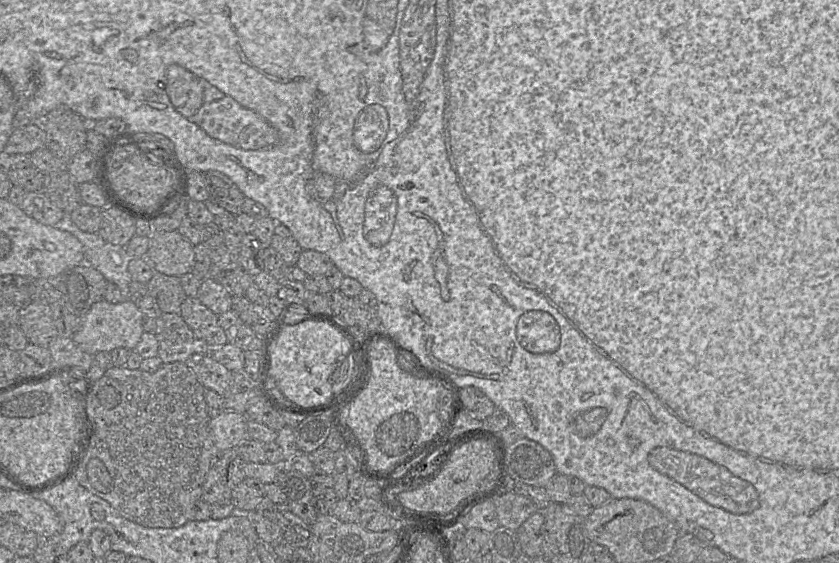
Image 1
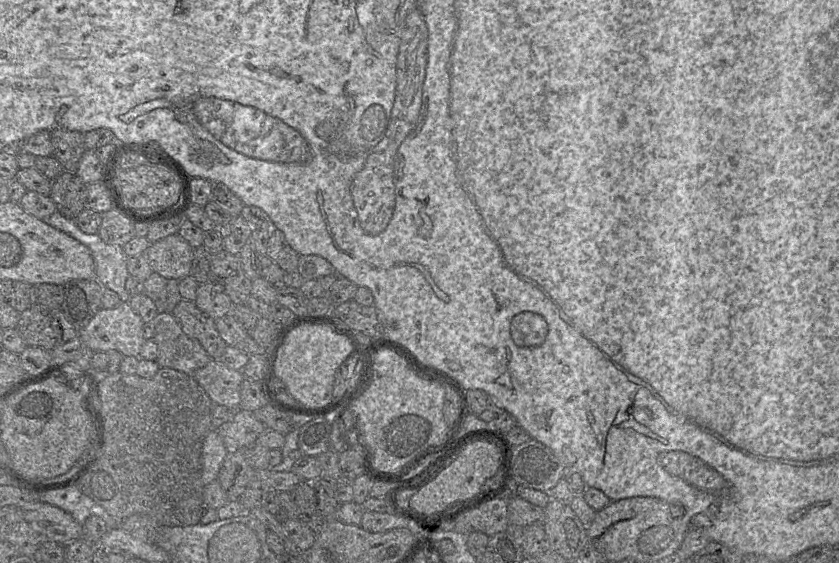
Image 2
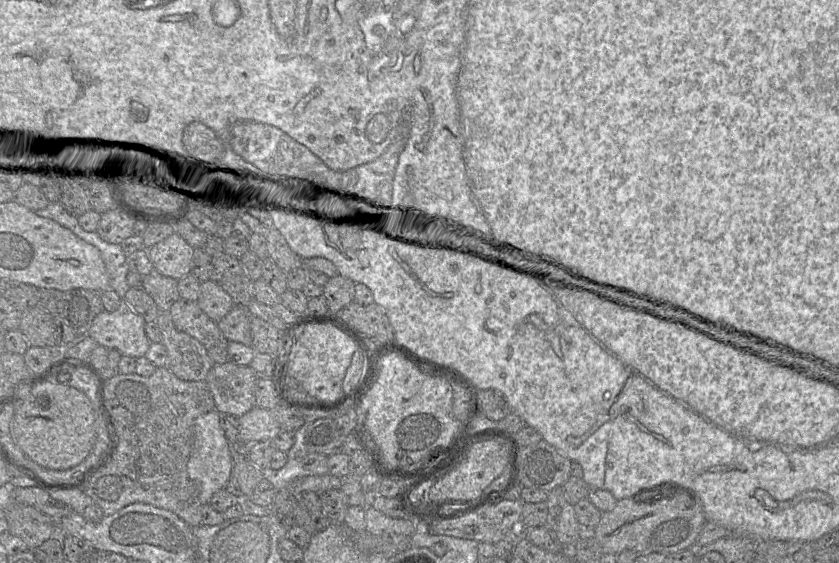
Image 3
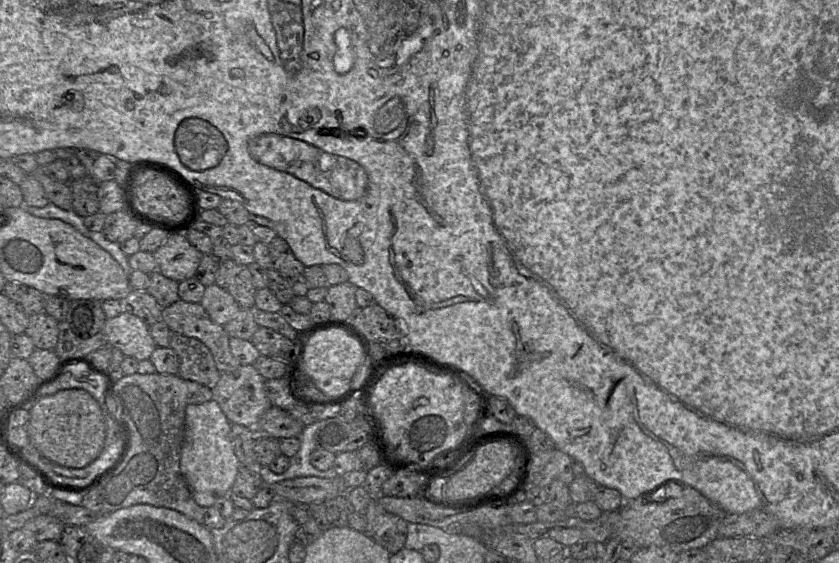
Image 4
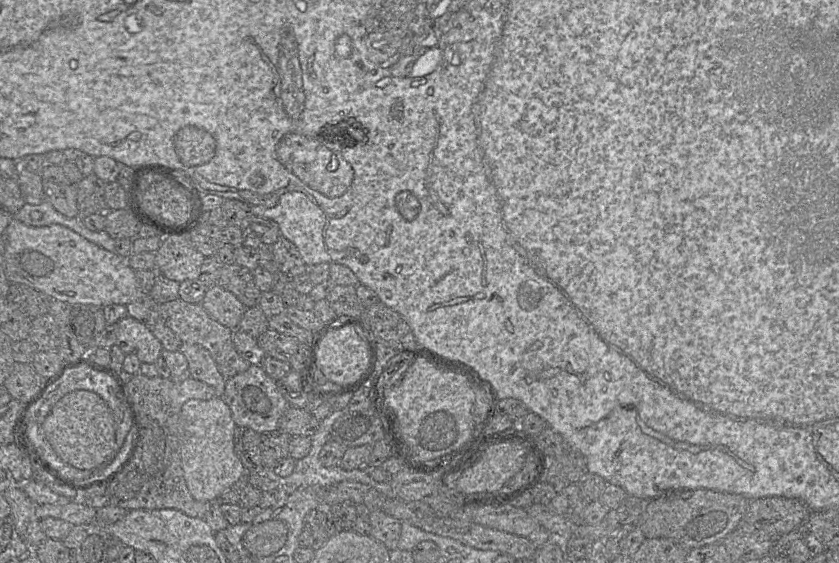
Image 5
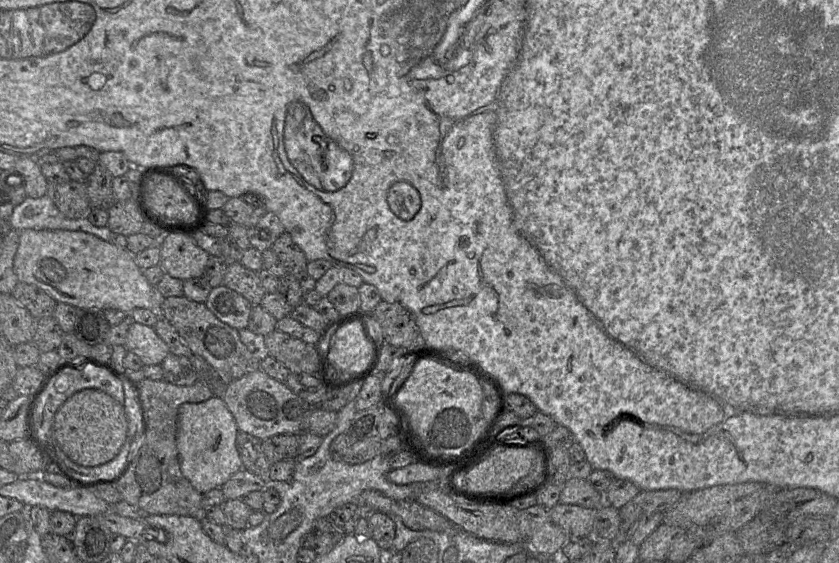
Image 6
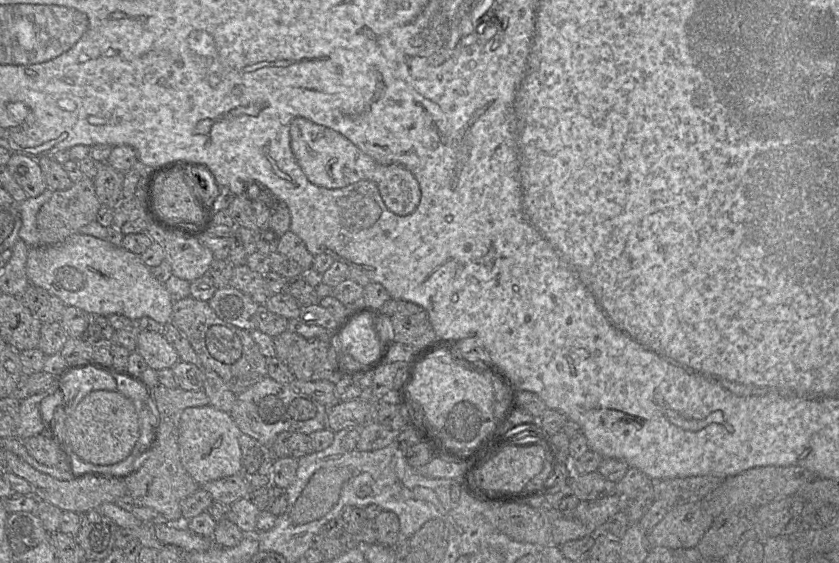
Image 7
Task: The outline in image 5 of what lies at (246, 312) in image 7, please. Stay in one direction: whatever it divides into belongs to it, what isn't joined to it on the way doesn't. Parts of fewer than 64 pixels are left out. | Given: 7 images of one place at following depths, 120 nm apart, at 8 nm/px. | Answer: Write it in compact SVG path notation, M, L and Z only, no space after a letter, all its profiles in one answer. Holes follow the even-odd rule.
M220 285L207 288L201 305L213 319L232 330L238 328L246 309L232 292Z

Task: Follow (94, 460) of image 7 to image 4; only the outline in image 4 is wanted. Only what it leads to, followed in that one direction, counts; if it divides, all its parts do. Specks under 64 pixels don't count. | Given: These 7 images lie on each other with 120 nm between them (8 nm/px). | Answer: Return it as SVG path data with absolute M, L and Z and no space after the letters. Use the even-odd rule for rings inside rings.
M84 389L45 393L24 422L31 445L45 458L65 467L83 468L89 465L105 442L103 408Z

